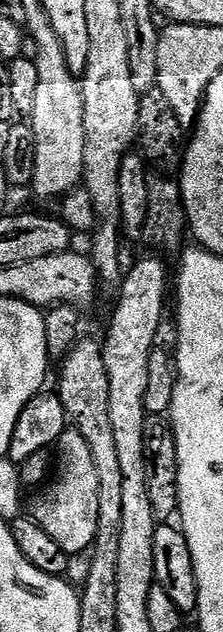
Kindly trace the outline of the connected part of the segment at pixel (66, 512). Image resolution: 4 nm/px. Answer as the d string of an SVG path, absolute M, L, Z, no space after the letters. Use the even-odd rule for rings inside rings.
M74 427L63 432L57 452L59 478L42 490L39 514L34 514L33 519L42 529L49 531L49 535L53 535L53 540L67 554L85 552L94 546L97 535L97 470L93 467L93 455L89 451L89 443L85 443Z

